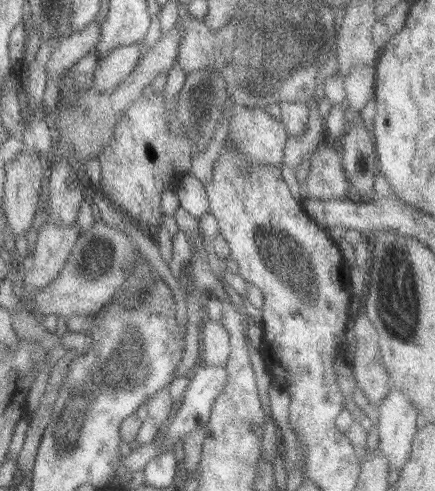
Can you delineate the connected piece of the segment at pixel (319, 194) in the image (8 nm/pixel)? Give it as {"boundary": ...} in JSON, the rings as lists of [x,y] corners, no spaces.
{"boundary":[[[317,146],[310,153],[309,168],[299,193],[305,199],[325,200],[350,195],[344,168],[340,164],[339,149]]]}

